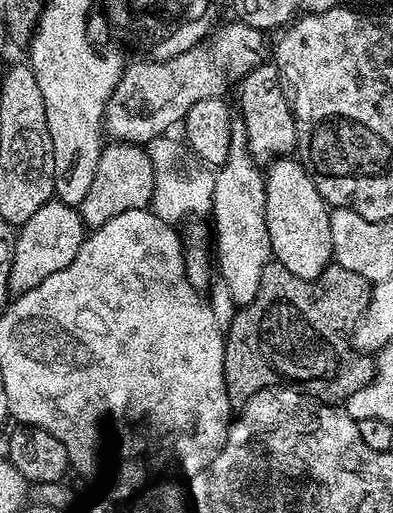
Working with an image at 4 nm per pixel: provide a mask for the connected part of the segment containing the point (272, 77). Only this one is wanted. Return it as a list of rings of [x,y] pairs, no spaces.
[[[275,62],[258,64],[249,75],[239,80],[240,111],[238,117],[246,129],[248,153],[257,165],[271,165],[275,159],[291,156],[296,151],[296,122],[292,116],[290,96]]]

